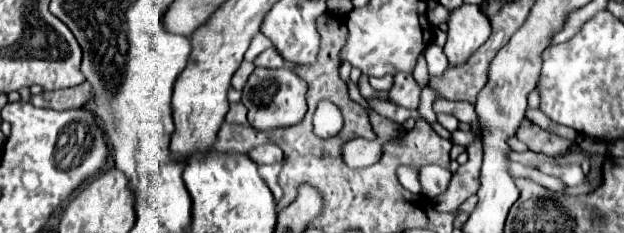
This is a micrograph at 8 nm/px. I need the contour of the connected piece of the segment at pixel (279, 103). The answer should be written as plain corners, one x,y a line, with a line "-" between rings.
281,66
281,68
255,68
249,76
245,88
243,88
243,104
249,110
249,124
257,130
271,130
281,126
293,126
303,120
307,112
307,82
299,78
293,68

